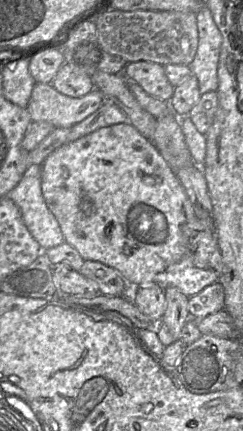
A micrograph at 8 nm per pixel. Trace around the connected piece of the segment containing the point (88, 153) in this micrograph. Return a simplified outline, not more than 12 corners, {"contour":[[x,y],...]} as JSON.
{"contour":[[129,122],[51,152],[64,241],[191,297],[222,256]]}

